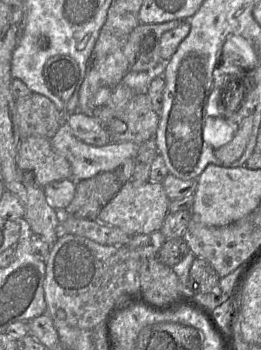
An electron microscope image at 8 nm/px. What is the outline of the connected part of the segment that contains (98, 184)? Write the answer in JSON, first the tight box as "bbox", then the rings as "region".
{"bbox":[64,171,124,219],"region":[[[105,171],[76,181],[75,195],[64,210],[64,216],[97,219],[101,209],[121,190],[124,184],[115,171]]]}

